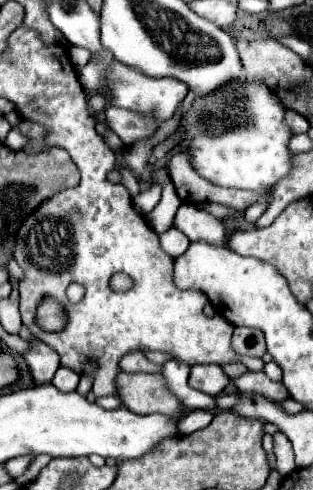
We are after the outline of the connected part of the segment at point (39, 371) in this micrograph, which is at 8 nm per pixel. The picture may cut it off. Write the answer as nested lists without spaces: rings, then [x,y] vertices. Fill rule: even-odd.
[[[22,326],[20,336],[28,342],[28,348],[22,354],[22,358],[28,364],[28,370],[30,370],[30,376],[34,380],[34,384],[36,386],[48,384],[52,380],[56,368],[58,368],[58,356],[56,356],[56,352],[52,352],[52,348],[48,348],[44,342],[36,340],[28,332],[26,326]]]

